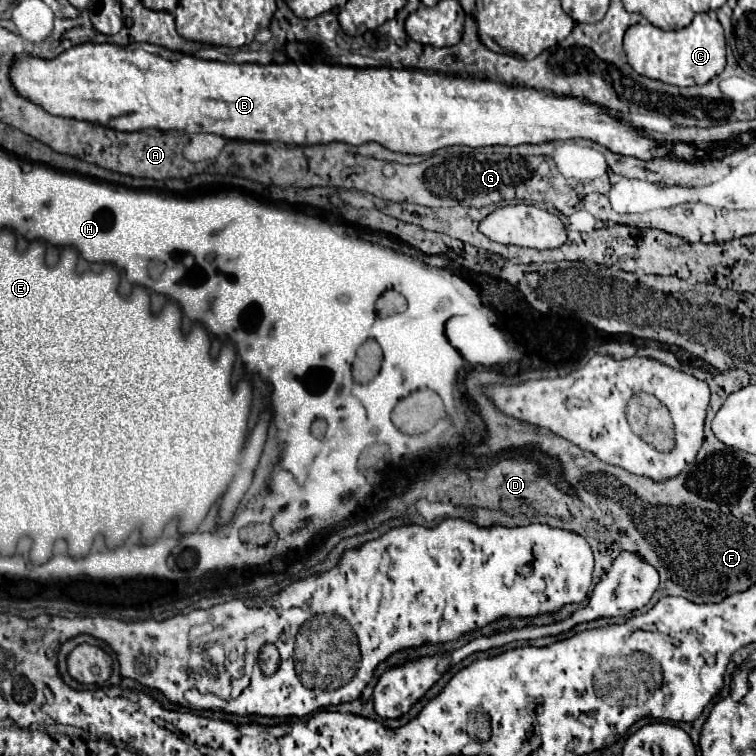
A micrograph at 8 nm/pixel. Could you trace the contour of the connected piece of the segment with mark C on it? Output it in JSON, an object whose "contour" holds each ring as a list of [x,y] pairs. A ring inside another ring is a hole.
{"contour":[[[697,13],[687,27],[675,31],[663,31],[651,23],[631,25],[625,31],[623,51],[639,75],[679,87],[705,85],[725,69],[725,35],[715,13]]]}

